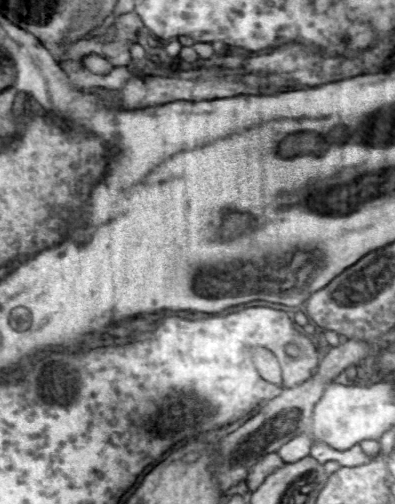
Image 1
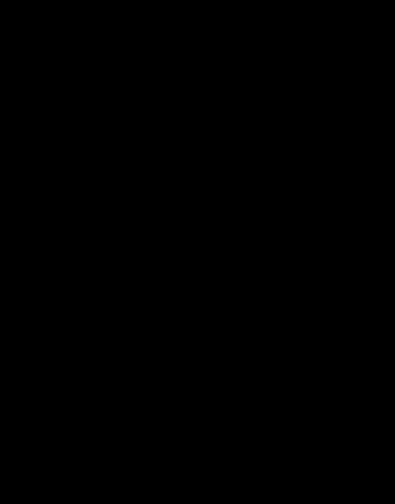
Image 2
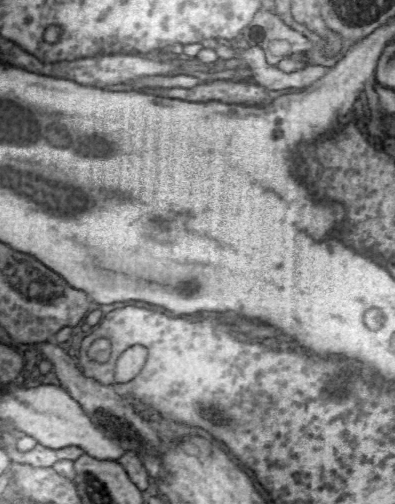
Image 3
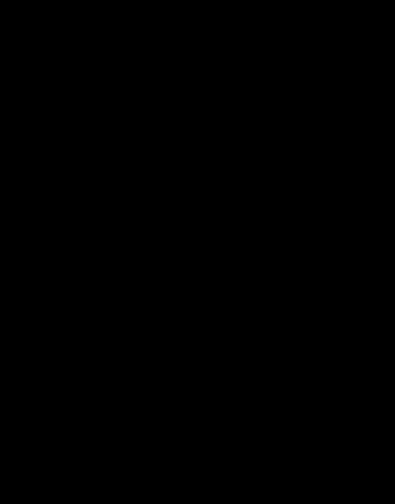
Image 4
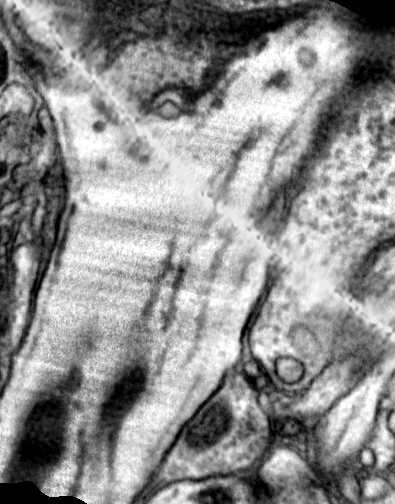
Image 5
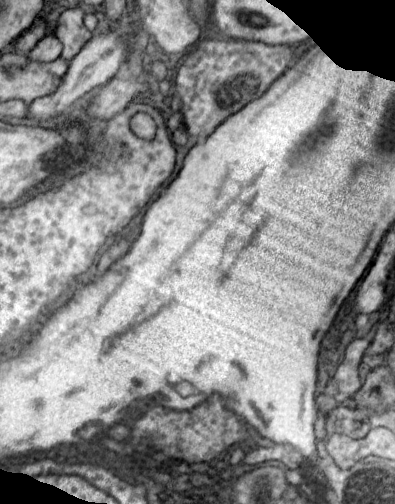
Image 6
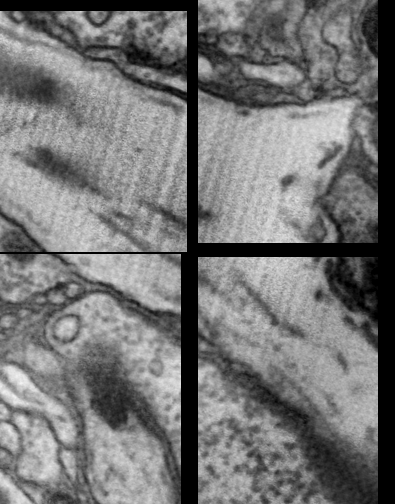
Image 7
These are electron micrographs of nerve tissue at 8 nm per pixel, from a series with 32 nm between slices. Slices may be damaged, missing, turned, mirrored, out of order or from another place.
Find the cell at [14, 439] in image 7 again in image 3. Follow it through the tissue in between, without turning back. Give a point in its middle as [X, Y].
[66, 468]

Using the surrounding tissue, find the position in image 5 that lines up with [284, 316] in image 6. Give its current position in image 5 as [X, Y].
[105, 219]

